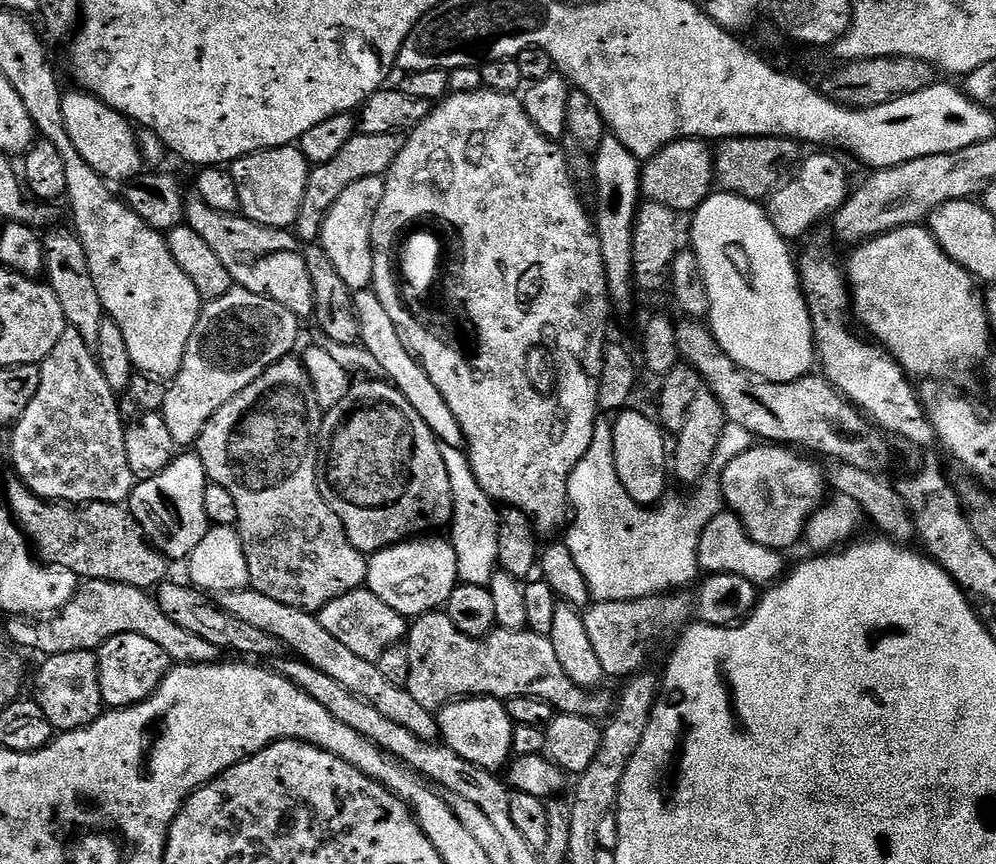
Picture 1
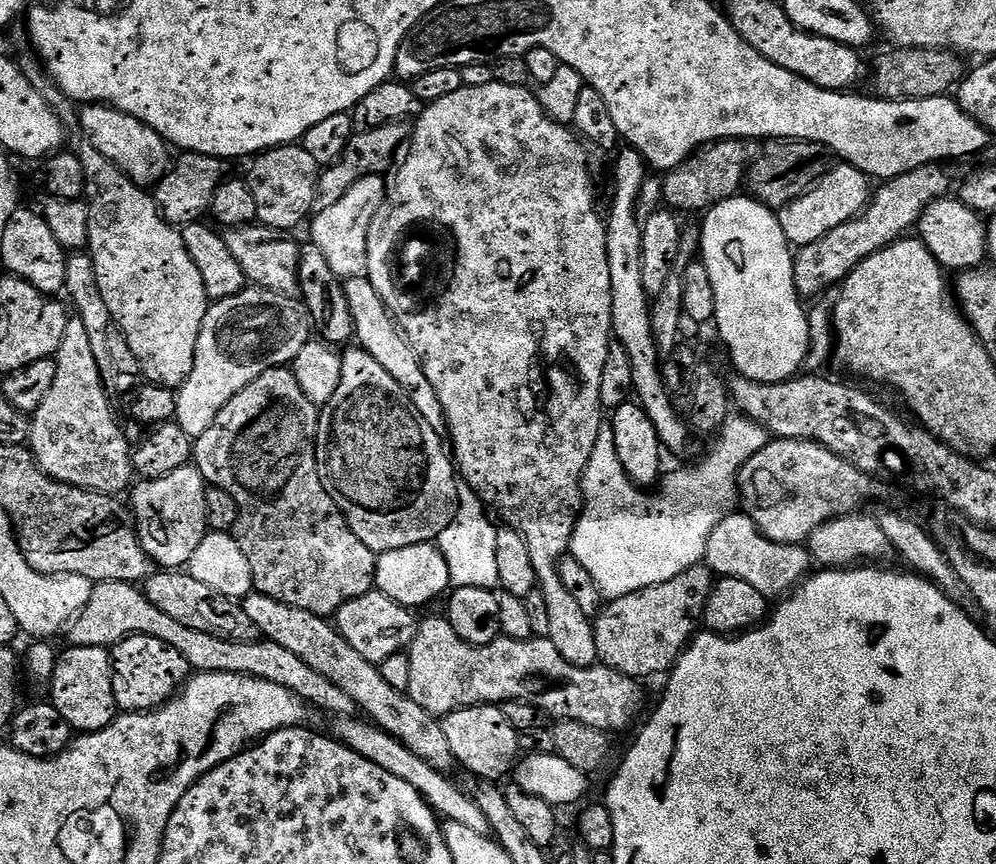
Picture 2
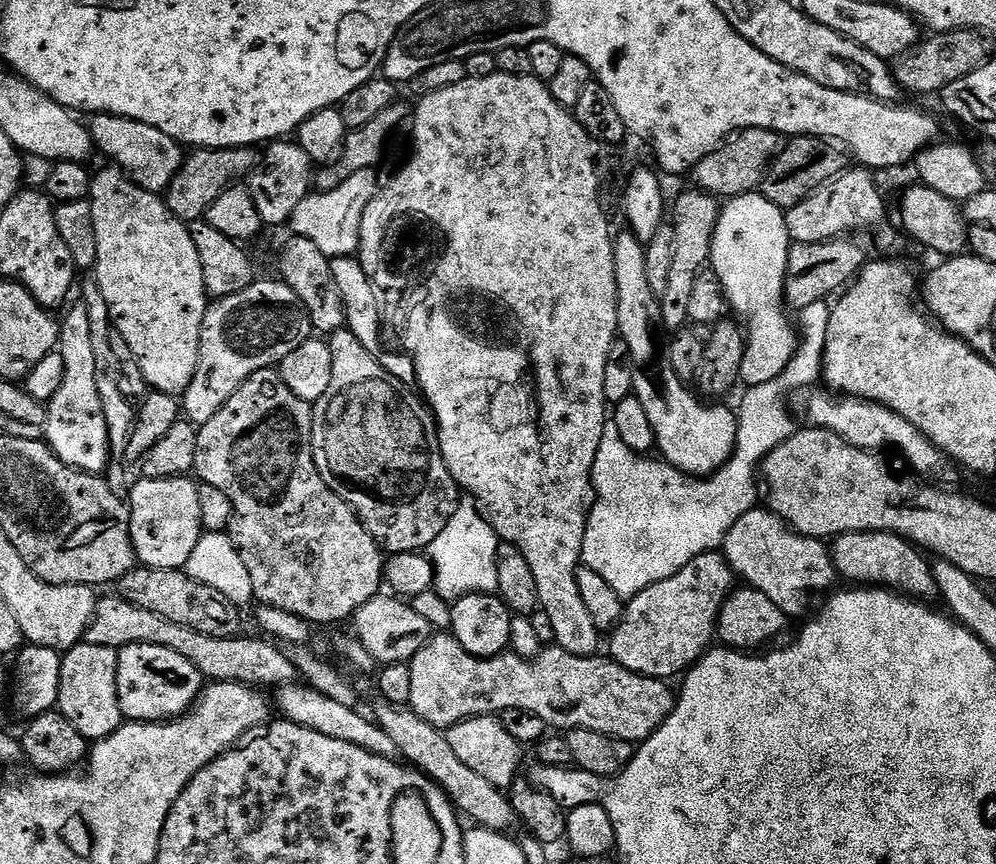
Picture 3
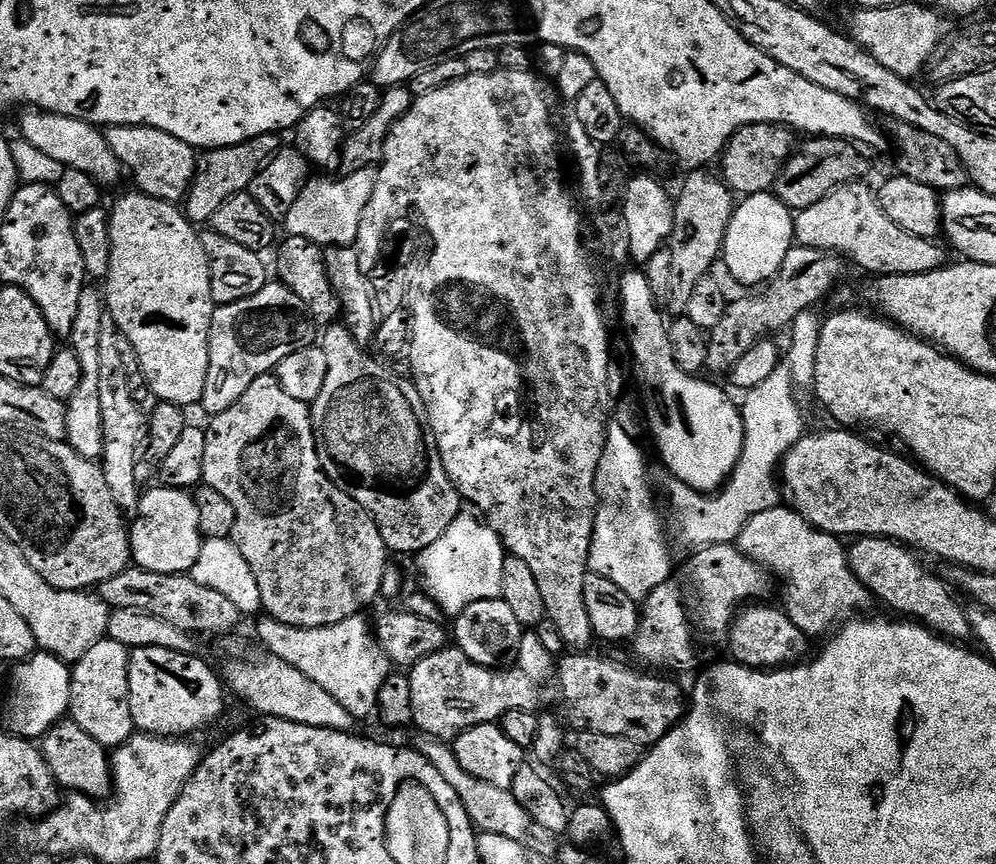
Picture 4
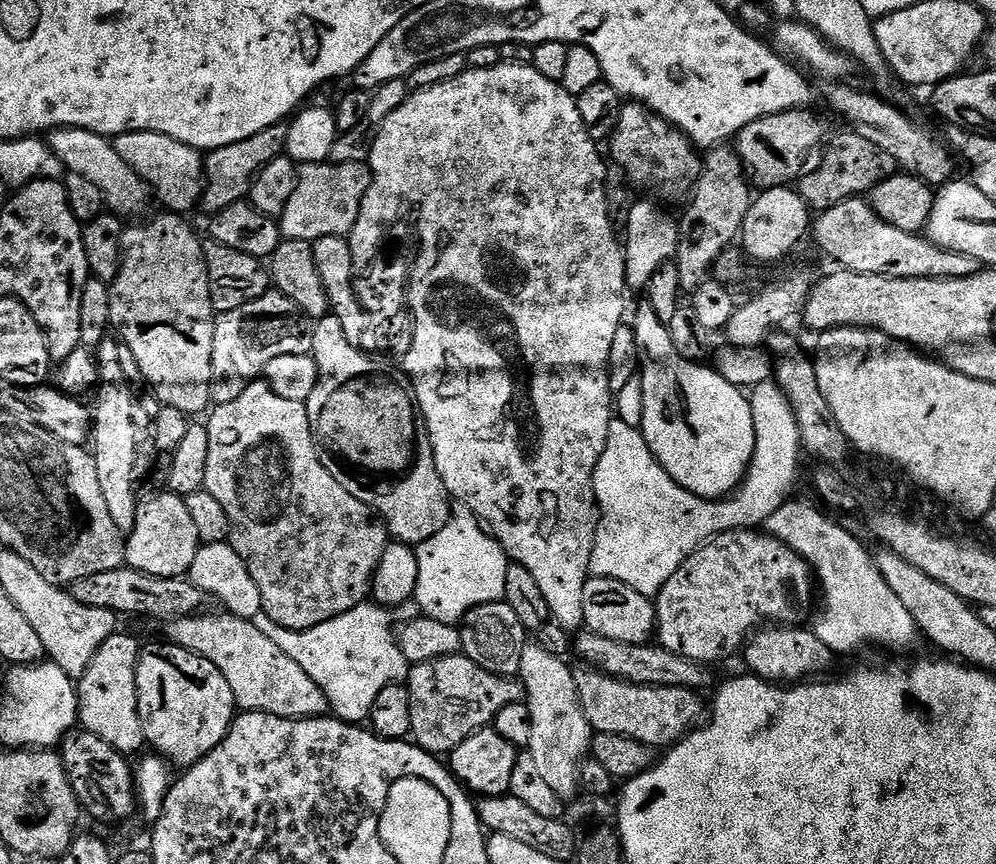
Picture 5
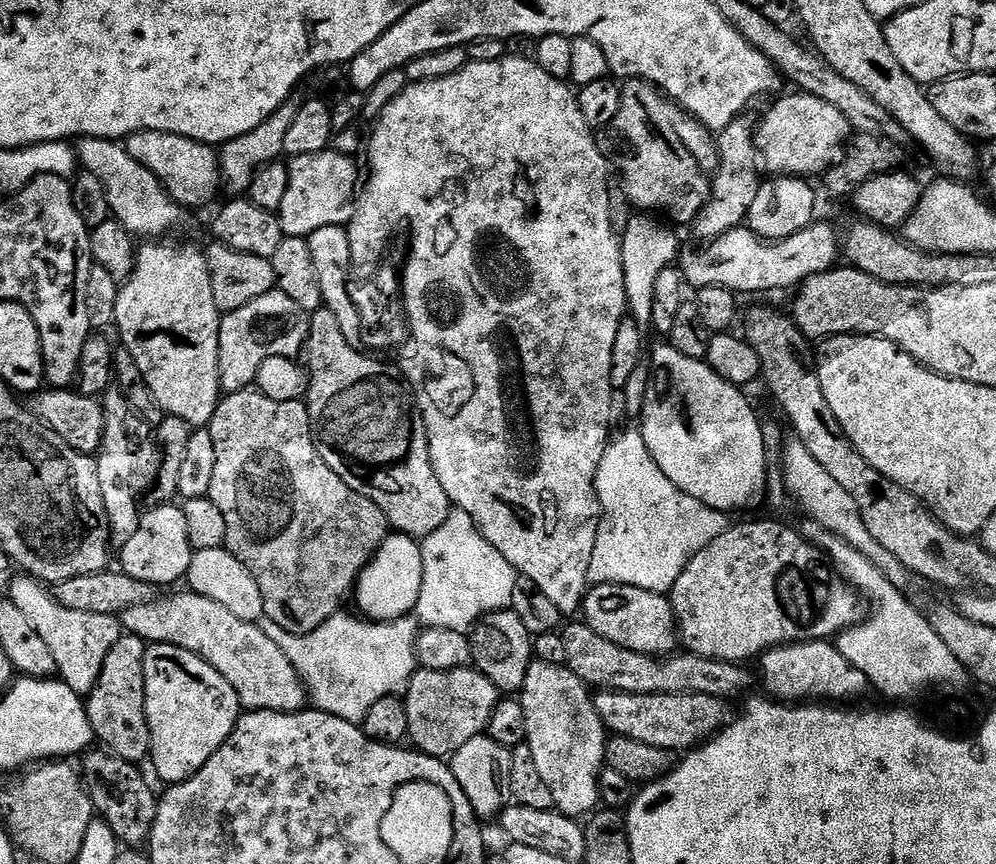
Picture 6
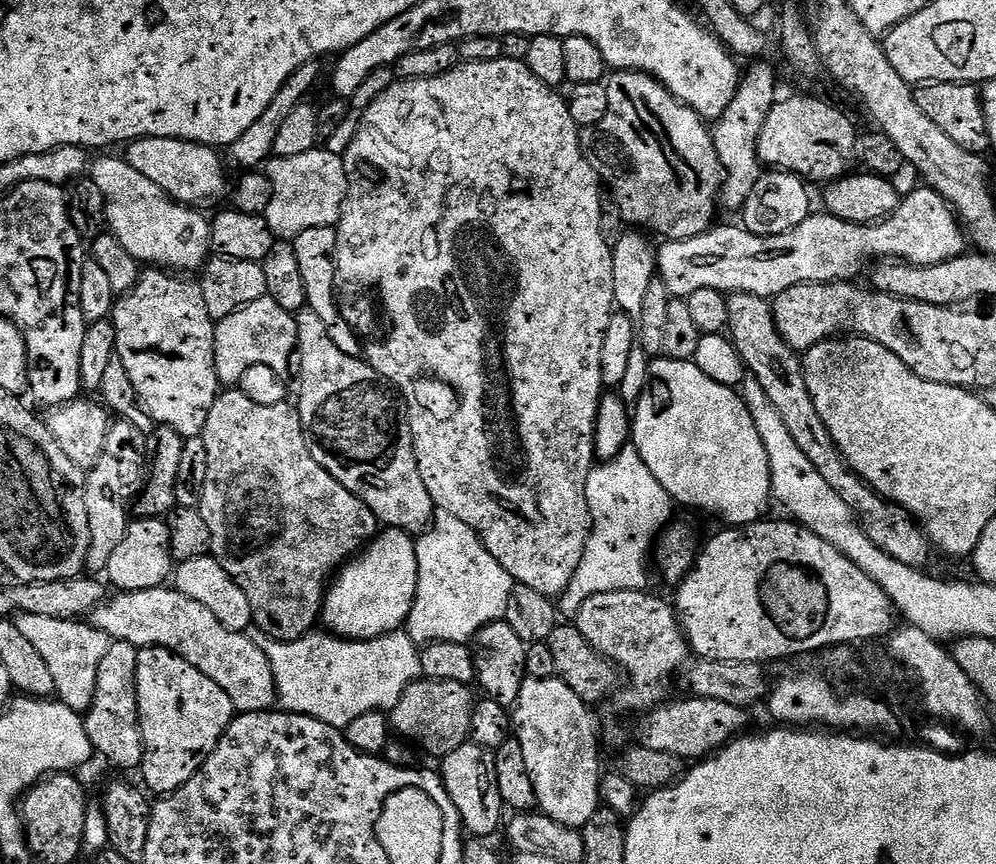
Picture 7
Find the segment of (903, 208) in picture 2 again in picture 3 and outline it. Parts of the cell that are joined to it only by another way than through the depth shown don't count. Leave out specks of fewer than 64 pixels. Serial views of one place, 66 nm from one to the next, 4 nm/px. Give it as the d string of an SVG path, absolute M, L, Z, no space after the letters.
M841 238L822 242L793 243L788 249L788 269L784 279L784 299L787 307L801 310L813 305L814 302L827 301L841 290L847 289L866 263L864 248L856 240L859 239Z

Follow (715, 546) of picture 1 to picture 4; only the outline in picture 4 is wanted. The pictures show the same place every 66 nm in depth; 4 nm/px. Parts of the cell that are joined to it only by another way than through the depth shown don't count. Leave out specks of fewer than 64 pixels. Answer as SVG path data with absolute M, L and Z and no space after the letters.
M777 506L756 514L746 522L738 547L775 579L777 576L784 580L782 607L794 626L809 638L827 637L837 626L853 619L854 614L863 613L860 611L870 601L868 588L850 566L845 541L814 528L793 508Z

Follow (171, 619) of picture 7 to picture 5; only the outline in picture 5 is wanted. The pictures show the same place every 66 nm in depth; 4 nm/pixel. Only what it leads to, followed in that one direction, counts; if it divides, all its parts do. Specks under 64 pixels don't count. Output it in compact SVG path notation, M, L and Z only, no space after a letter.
M183 616L167 625L168 637L177 648L185 648L206 662L214 662L230 682L230 690L236 699L237 709L245 712L261 712L287 720L310 720L320 718L329 711L326 694L253 621L243 620L240 616Z

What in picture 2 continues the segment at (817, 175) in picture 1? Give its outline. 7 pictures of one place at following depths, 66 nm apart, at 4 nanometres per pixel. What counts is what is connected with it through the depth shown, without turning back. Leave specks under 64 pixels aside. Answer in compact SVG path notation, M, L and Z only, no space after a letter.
M840 162L837 168L829 167L808 191L803 192L797 200L789 200L783 208L779 209L778 215L780 217L780 225L782 226L782 234L786 234L789 245L801 248L810 242L818 242L818 238L822 238L822 234L834 230L834 226L842 226L842 222L859 216L868 207L870 199L868 184L870 184L870 177L860 168L854 167L853 164Z

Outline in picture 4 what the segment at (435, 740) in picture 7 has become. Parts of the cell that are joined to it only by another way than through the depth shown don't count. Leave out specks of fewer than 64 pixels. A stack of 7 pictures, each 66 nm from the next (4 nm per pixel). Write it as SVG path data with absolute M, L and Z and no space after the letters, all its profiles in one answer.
M449 646L422 658L408 676L412 724L424 731L425 737L451 742L466 730L483 724L495 724L510 710L539 709L536 697L538 684L519 671L516 666L487 668L470 662L460 648Z

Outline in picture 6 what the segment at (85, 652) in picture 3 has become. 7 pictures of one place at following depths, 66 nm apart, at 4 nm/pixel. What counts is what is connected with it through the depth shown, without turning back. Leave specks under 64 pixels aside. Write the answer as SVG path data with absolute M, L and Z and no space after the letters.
M131 634L121 635L118 642L106 654L106 662L102 666L100 680L94 690L86 697L88 721L92 727L93 737L100 740L111 755L129 760L139 765L140 760L147 761L152 743L150 730L146 722L144 709L144 654L146 641Z

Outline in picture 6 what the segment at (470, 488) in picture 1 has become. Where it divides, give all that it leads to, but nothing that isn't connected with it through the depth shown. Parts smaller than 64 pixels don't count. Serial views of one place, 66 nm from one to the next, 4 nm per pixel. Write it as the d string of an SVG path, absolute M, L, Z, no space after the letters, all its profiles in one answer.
M459 510L449 511L446 522L434 530L434 534L425 536L420 544L422 550L422 594L418 594L415 617L424 628L441 628L467 633L483 616L491 612L505 611L511 605L512 595L516 589L518 573L512 569L510 562L486 542L486 538L476 528L470 514Z

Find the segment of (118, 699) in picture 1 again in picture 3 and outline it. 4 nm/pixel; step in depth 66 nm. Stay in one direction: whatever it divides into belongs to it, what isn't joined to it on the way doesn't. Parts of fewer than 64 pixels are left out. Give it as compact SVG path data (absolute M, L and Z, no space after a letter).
M131 644L118 652L118 698L122 706L122 714L128 722L167 722L182 716L191 710L192 705L200 698L206 681L202 673L196 669L194 662L186 662L182 654L170 650L166 646L153 644Z

